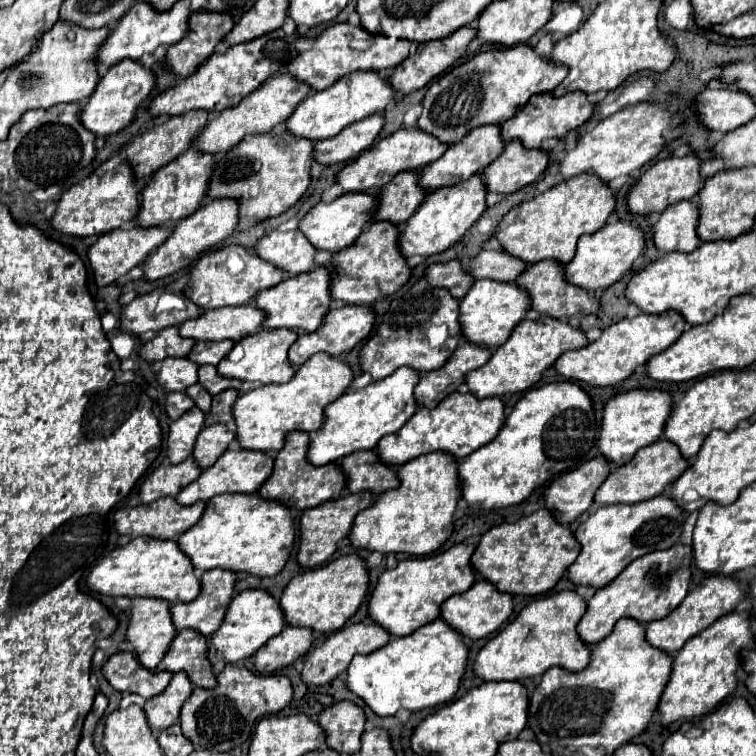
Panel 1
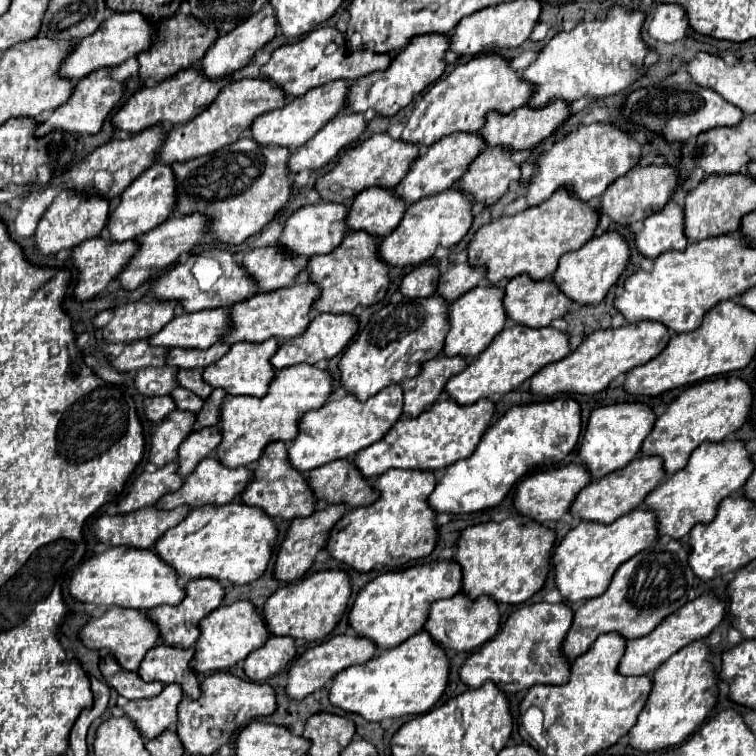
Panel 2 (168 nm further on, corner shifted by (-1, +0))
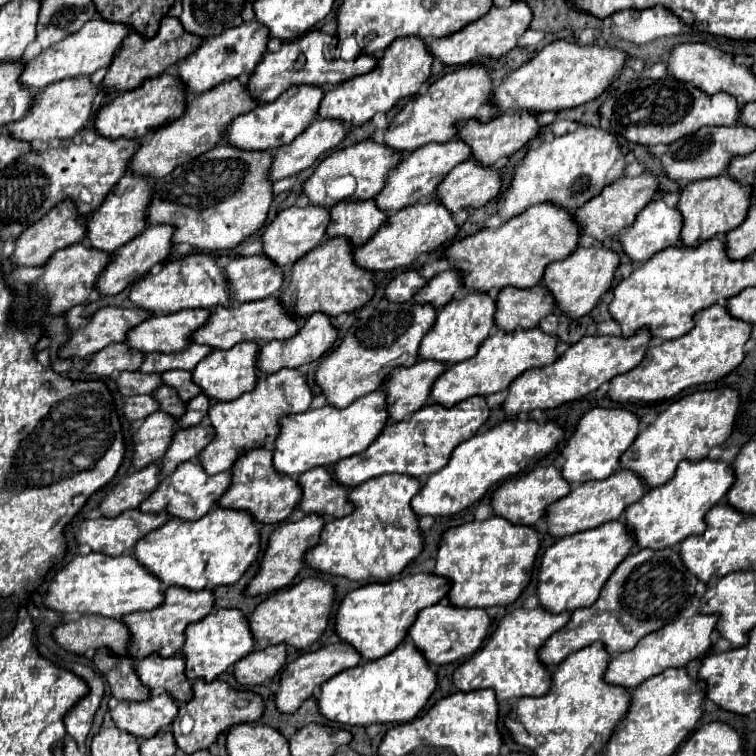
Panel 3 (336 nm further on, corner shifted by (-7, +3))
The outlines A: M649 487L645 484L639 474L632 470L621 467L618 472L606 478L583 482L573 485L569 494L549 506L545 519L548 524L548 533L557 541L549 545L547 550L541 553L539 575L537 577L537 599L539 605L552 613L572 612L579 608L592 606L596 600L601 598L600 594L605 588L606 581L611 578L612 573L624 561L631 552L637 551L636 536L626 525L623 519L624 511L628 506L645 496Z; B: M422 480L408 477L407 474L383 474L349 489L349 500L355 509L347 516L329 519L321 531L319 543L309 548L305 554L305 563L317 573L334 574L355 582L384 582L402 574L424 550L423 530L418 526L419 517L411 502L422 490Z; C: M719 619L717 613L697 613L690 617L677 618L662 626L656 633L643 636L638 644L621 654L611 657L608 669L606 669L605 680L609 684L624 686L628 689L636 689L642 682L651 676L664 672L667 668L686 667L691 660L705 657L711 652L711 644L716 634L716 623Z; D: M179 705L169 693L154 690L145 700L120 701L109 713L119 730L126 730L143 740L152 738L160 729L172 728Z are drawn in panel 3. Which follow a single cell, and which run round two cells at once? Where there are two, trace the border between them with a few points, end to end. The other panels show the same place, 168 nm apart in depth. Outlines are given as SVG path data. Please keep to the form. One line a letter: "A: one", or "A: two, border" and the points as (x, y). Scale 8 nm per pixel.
A: two, border (622, 519), (610, 520), (596, 527), (570, 535), (563, 535), (556, 539)
B: one
C: one
D: one

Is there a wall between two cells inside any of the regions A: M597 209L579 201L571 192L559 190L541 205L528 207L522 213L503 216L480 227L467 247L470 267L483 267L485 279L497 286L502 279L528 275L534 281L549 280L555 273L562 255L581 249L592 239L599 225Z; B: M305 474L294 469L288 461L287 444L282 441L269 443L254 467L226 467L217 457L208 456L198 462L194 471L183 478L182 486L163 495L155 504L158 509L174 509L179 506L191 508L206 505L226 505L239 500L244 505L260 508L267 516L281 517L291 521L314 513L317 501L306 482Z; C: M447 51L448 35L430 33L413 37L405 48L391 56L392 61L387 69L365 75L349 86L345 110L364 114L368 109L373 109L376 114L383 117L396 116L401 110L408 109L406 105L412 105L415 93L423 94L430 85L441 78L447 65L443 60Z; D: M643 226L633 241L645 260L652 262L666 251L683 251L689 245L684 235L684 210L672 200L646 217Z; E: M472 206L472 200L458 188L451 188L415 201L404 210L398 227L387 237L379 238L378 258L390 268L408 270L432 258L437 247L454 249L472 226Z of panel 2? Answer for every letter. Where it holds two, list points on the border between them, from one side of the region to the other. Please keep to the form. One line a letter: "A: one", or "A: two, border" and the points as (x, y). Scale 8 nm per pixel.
A: one
B: two, border (252, 467), (251, 479), (237, 495), (237, 499)
C: one
D: one
E: one

